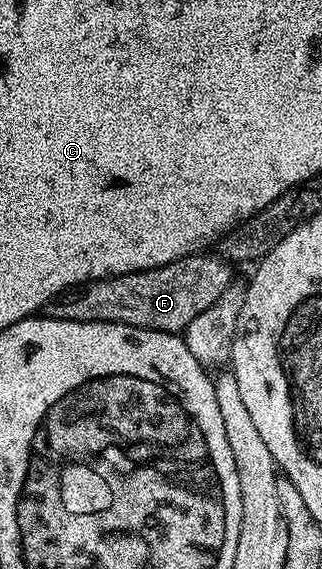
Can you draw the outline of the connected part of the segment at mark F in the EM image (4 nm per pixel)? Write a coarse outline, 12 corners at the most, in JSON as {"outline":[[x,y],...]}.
{"outline":[[199,253],[111,275],[46,304],[51,319],[185,332],[232,282]]}

